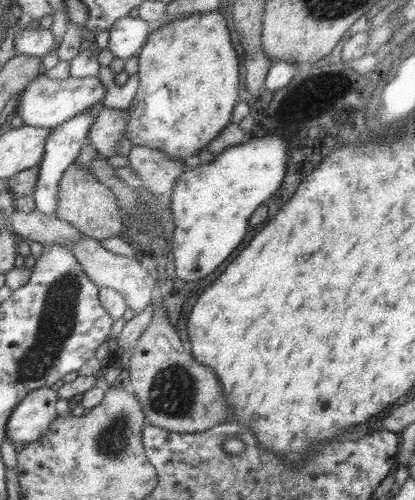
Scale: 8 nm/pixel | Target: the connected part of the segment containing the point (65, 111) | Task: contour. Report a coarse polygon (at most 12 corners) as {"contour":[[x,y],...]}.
{"contour":[[44,72],[24,91],[25,125],[54,129],[103,105],[99,76]]}

